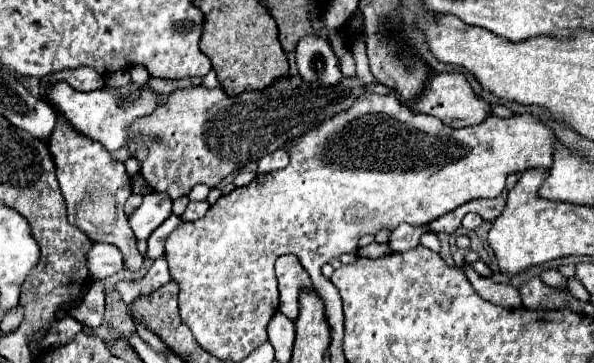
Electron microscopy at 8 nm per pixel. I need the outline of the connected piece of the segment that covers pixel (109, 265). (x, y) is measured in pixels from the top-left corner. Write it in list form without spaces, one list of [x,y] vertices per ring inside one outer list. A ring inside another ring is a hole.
[[[93,244],[87,252],[87,268],[93,280],[113,276],[123,270],[123,258],[113,244]]]

